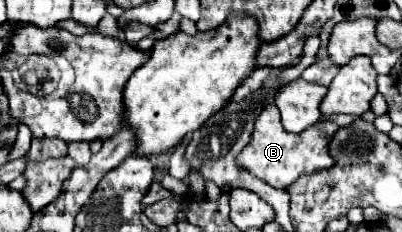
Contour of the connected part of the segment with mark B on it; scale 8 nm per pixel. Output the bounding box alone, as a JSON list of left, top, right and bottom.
[237,106,339,188]

